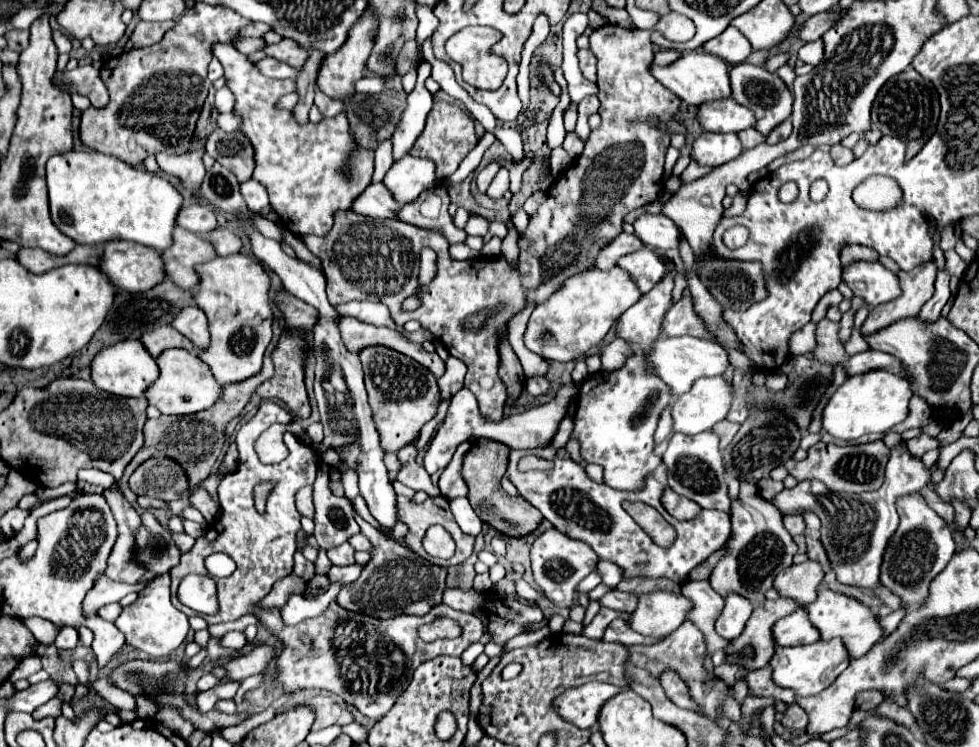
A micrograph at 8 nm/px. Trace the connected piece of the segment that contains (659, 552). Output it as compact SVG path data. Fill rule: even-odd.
M565 416L565 420L559 426L557 438L553 446L541 448L541 450L511 450L509 456L509 478L517 486L519 494L531 502L559 532L567 534L569 538L577 538L587 542L601 560L611 560L617 566L625 570L625 576L665 576L675 582L689 576L689 572L705 562L715 550L719 550L727 540L731 532L731 516L721 510L701 510L701 514L693 520L677 520L673 518L661 502L661 496L667 488L667 484L657 482L655 478L649 478L649 486L641 490L639 494L625 494L621 490L613 490L607 484L593 482L583 466L573 462L571 458L557 458L555 450L565 446L573 428L573 418ZM527 454L535 454L543 460L551 460L553 468L549 470L519 470L519 460ZM623 502L643 502L659 510L659 514L677 530L677 540L669 548L657 546L643 528L627 514L627 510L621 506Z

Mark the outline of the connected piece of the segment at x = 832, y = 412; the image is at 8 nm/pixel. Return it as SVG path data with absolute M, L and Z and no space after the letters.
M881 370L849 376L845 384L841 384L833 392L833 396L829 398L823 410L823 416L821 416L823 432L839 440L855 440L869 432L887 432L907 416L909 398L911 398L909 382L901 376L881 372Z

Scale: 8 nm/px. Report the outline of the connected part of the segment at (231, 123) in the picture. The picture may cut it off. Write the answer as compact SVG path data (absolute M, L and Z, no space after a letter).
M231 112L231 114L221 114L217 120L217 126L225 132L235 132L241 126L241 122L243 122L243 118L239 118L237 114Z

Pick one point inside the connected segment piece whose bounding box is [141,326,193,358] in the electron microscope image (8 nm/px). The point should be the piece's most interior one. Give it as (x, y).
(156, 341)

